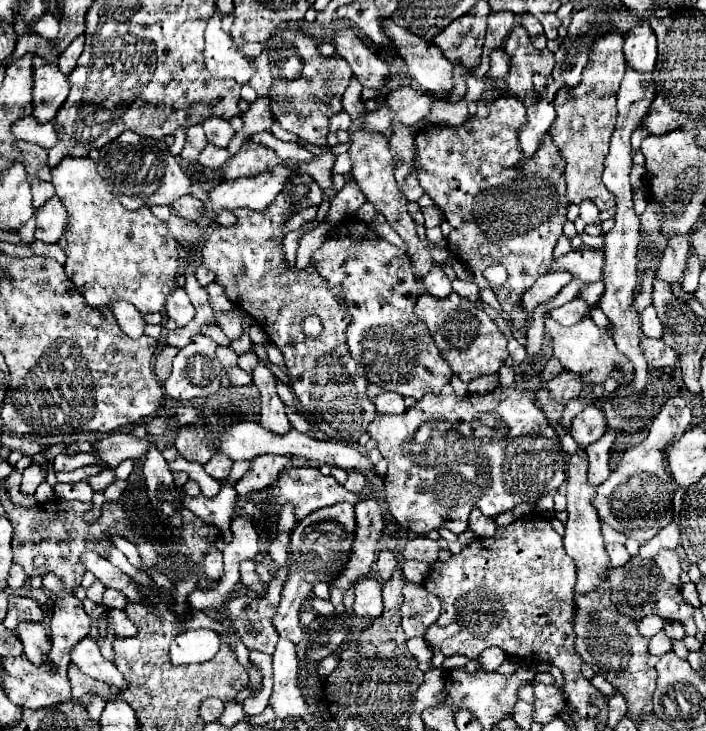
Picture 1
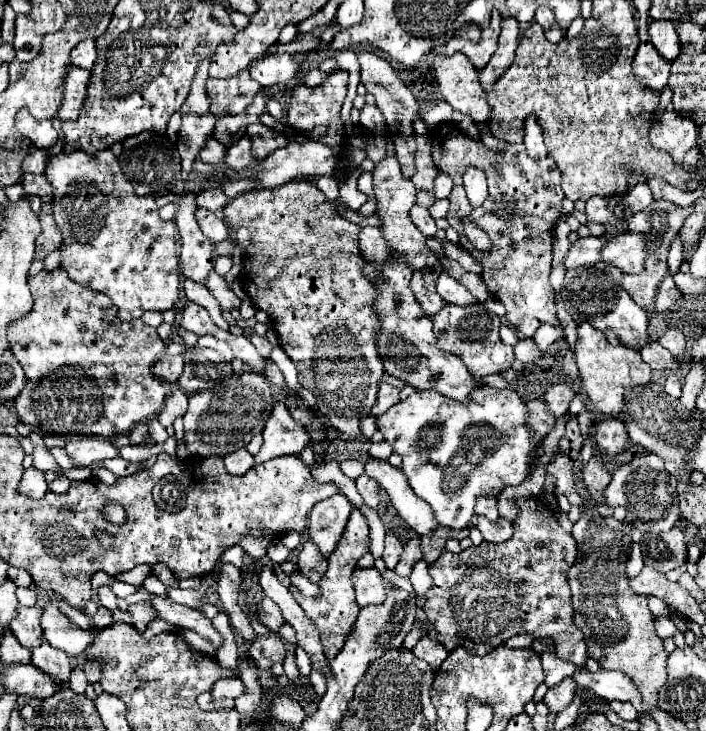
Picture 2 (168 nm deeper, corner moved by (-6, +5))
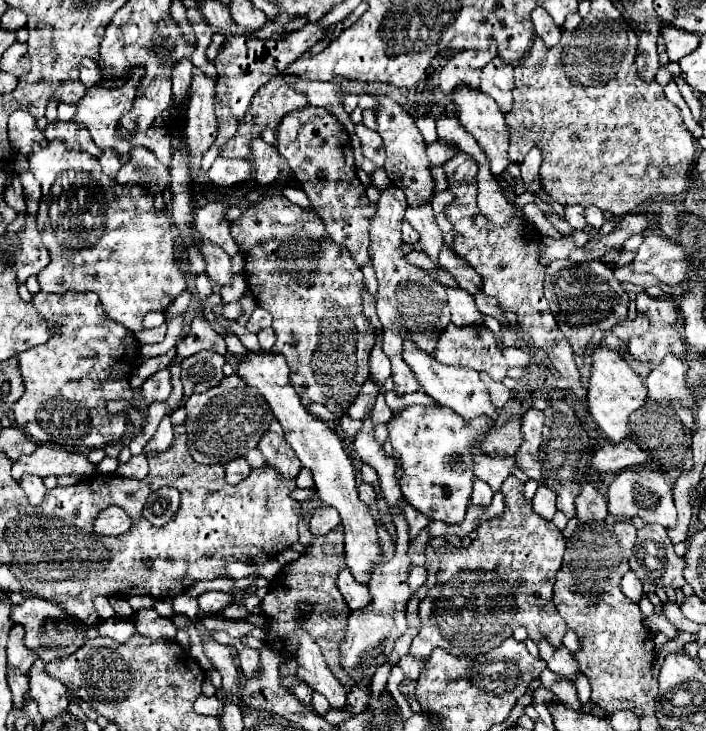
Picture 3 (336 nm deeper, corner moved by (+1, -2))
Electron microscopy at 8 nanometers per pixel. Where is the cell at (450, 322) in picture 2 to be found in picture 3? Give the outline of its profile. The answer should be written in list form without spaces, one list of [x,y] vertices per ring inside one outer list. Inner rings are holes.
[[[449,324],[441,334],[437,348],[433,352],[433,358],[447,366],[465,366],[473,368],[477,372],[487,372],[493,380],[503,380],[507,376],[507,364],[505,358],[495,342],[495,336],[489,328],[459,328],[455,324]]]

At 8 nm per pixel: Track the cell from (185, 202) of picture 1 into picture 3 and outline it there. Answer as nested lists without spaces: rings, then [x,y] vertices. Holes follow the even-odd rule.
[[[203,242],[203,256],[207,262],[207,276],[211,282],[219,286],[231,286],[233,272],[231,272],[231,258],[219,246]]]

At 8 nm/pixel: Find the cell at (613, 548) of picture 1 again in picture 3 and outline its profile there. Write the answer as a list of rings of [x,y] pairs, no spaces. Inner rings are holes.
[[[629,570],[629,574],[621,580],[621,590],[627,598],[631,598],[635,604],[645,596],[645,590],[643,590],[643,582],[635,576],[635,572]]]

